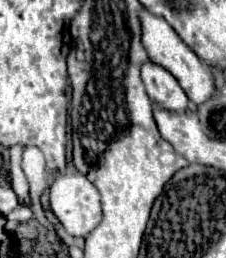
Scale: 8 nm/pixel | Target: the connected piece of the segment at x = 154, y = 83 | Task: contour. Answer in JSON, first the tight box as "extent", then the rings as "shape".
{"extent":[142,61,188,111],"shape":[[[146,61],[142,65],[142,81],[144,81],[148,97],[154,103],[158,103],[170,111],[186,111],[188,97],[186,97],[184,89],[178,85],[176,77],[168,69],[164,69],[152,61]]]}

